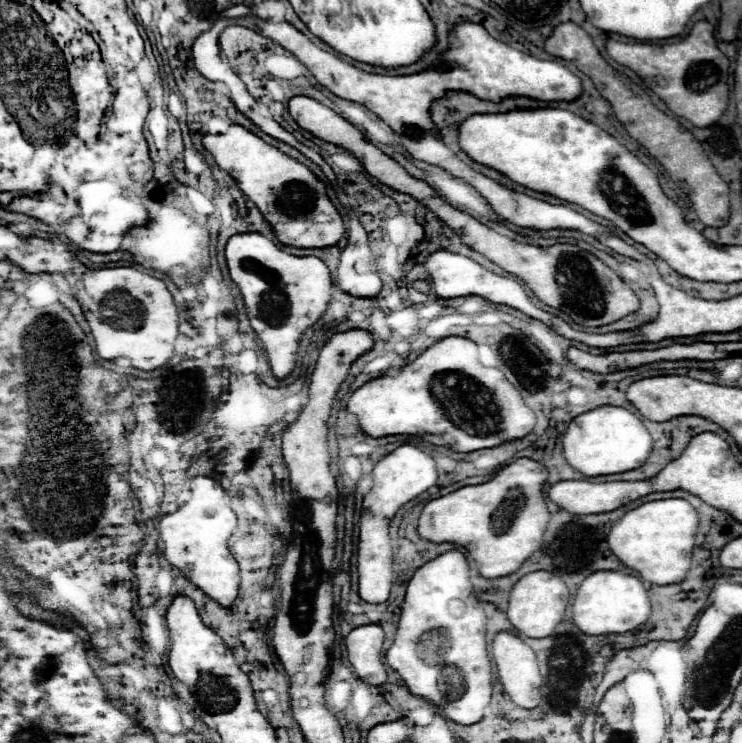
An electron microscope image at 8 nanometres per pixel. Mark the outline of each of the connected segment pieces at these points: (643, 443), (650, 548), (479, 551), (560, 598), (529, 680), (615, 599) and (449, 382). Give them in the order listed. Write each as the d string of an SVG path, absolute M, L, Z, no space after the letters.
M600 406L576 416L562 442L562 452L568 464L584 476L616 474L640 468L652 452L652 436L638 416L620 406Z
M656 500L626 512L608 532L608 546L614 556L650 584L674 584L684 580L690 568L698 514L688 500Z
M518 458L510 466L504 466L492 480L478 486L464 486L456 492L430 500L418 520L418 534L428 542L450 542L462 546L478 566L482 578L498 578L516 572L524 560L530 558L534 550L542 544L542 534L550 520L550 512L546 508L546 500L542 496L542 486L548 472L542 464L530 458Z
M546 570L530 572L530 574L522 576L510 592L508 620L522 636L546 638L546 636L552 636L554 628L560 624L566 604L568 604L568 588L558 576L554 576L552 572L546 572Z
M500 632L500 634L496 634L494 644L492 644L492 656L494 656L496 668L498 668L498 680L504 686L504 692L512 698L512 702L526 710L536 708L540 704L542 676L538 672L538 662L536 662L532 648L526 646L520 636L510 634L510 632Z
M594 572L578 588L572 604L574 624L590 636L632 632L650 616L650 600L642 582L624 572Z
M460 336L438 340L416 360L406 364L400 374L380 376L360 386L348 400L348 412L358 418L362 432L372 438L390 434L414 434L430 444L452 448L454 452L472 452L492 448L508 440L524 438L536 424L536 416L524 404L520 392L506 380L506 376L498 368L482 366L482 362L478 360L478 344Z

